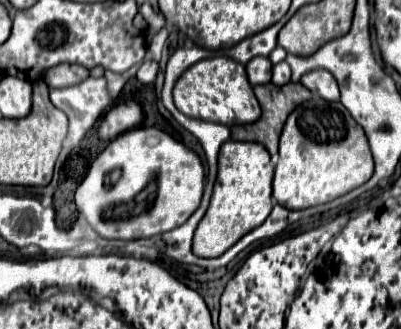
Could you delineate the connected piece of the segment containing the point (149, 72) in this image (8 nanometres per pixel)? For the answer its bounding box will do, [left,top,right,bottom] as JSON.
[136,61,158,83]

